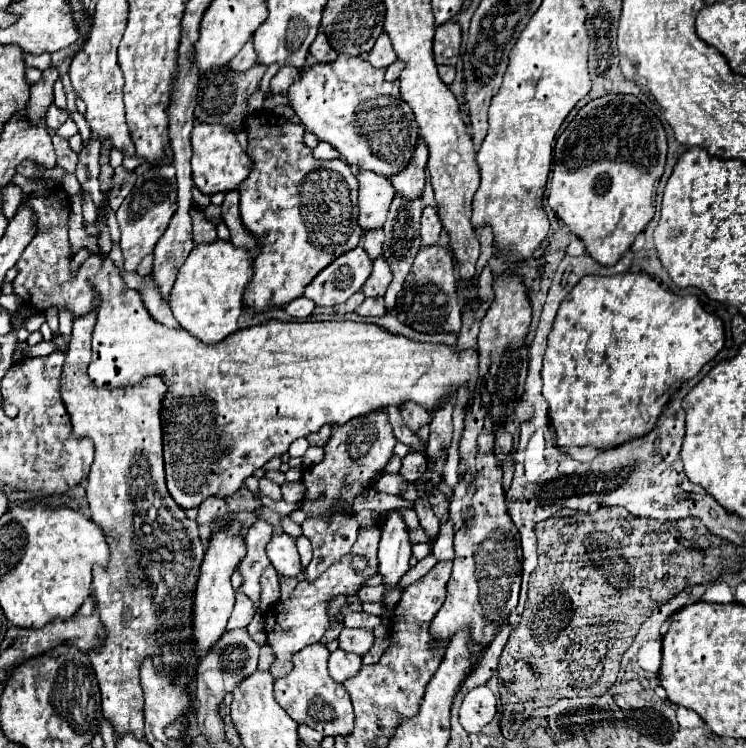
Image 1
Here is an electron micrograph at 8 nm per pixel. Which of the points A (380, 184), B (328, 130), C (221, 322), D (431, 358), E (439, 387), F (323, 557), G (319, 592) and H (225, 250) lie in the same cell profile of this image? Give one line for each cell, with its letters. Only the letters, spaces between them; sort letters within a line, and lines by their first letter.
A
B
C H
D E
F
G

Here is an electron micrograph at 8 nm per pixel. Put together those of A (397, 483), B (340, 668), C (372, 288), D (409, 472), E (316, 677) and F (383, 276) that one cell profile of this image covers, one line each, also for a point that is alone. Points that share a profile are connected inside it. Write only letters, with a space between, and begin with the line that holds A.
A
B
C F
D
E

